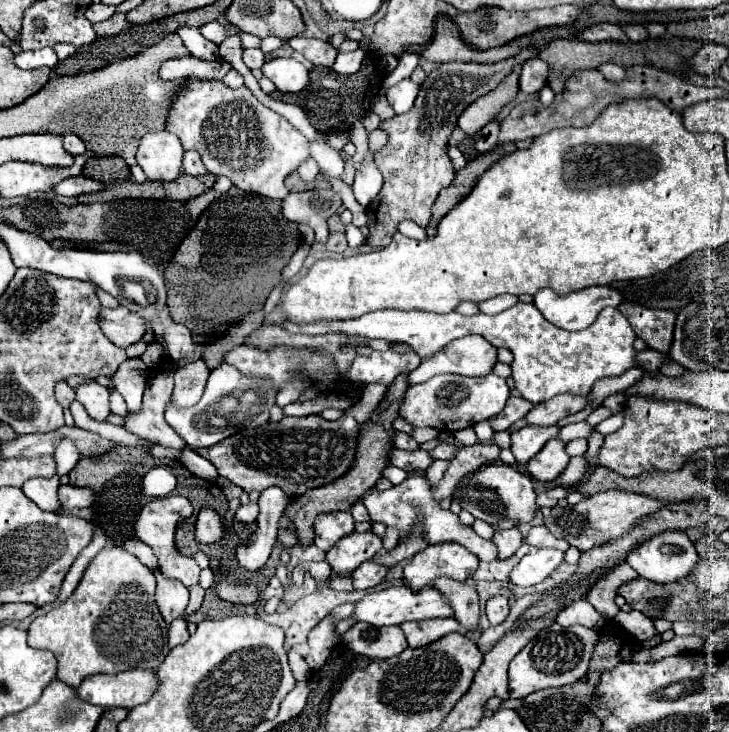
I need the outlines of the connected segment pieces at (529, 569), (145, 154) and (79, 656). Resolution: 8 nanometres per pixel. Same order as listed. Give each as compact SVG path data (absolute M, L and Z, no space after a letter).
M531 548L531 552L527 556L523 556L521 562L511 570L509 582L517 584L517 586L533 586L533 584L539 584L561 562L563 562L563 552L559 552L559 550Z
M149 132L137 148L137 162L149 180L175 180L181 174L183 148L175 134Z
M103 548L85 570L71 598L67 602L61 602L47 614L37 616L31 622L27 630L29 646L53 652L57 658L57 678L73 688L77 688L83 682L83 678L93 674L117 674L131 668L157 670L169 654L169 646L167 624L159 614L153 594L155 576L145 564L141 564L133 554L129 554L123 548Z

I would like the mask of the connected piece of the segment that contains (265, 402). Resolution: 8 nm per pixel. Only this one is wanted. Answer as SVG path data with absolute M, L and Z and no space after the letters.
M221 364L215 370L211 370L207 388L199 404L191 408L167 408L167 424L171 424L171 428L185 440L187 446L209 448L243 428L257 428L265 424L269 420L269 410L275 404L277 396L277 392L271 390L271 386L273 384L269 378L245 376L229 364Z

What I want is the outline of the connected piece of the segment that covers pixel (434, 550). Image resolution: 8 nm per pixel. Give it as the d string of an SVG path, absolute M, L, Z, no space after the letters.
M441 542L441 544L429 544L423 552L415 554L409 564L405 566L405 582L413 588L413 590L421 590L427 584L433 584L433 580L437 576L449 576L453 580L467 580L471 578L471 574L475 572L475 568L479 566L479 558L469 552L465 546L457 544L457 542Z

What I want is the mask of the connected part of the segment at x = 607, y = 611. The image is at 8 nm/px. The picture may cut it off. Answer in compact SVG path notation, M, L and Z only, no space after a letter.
M625 562L625 564L617 566L615 570L611 570L607 576L602 577L587 594L587 600L593 604L593 608L599 614L613 618L613 616L617 616L617 612L620 612L620 608L615 602L619 586L623 586L625 582L635 580L635 578L637 578L637 572Z

